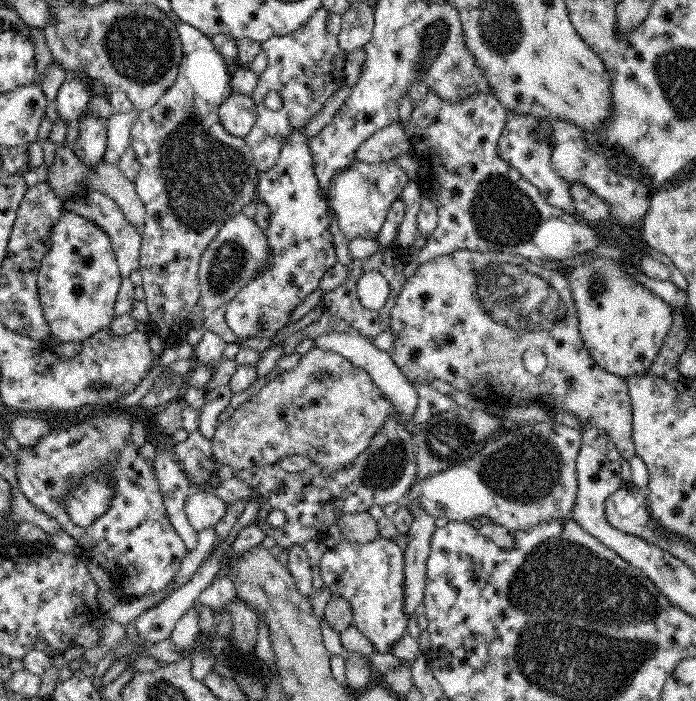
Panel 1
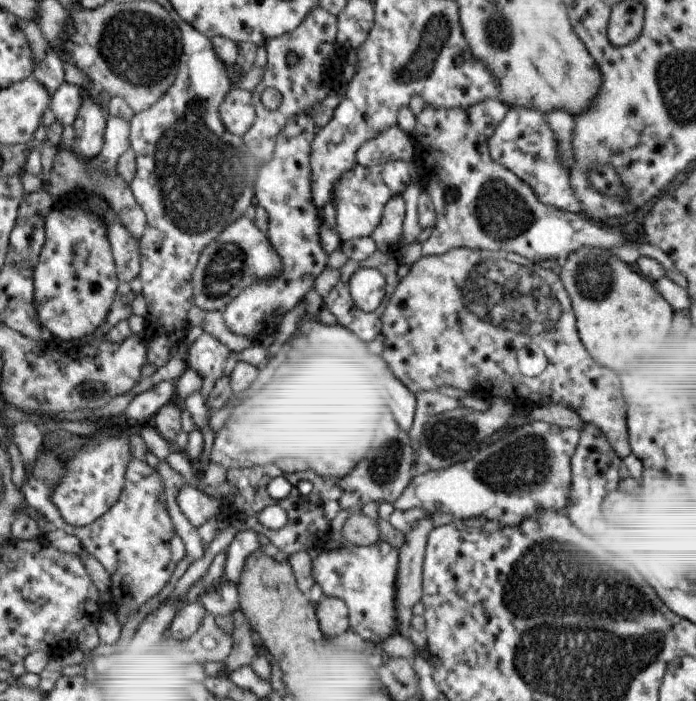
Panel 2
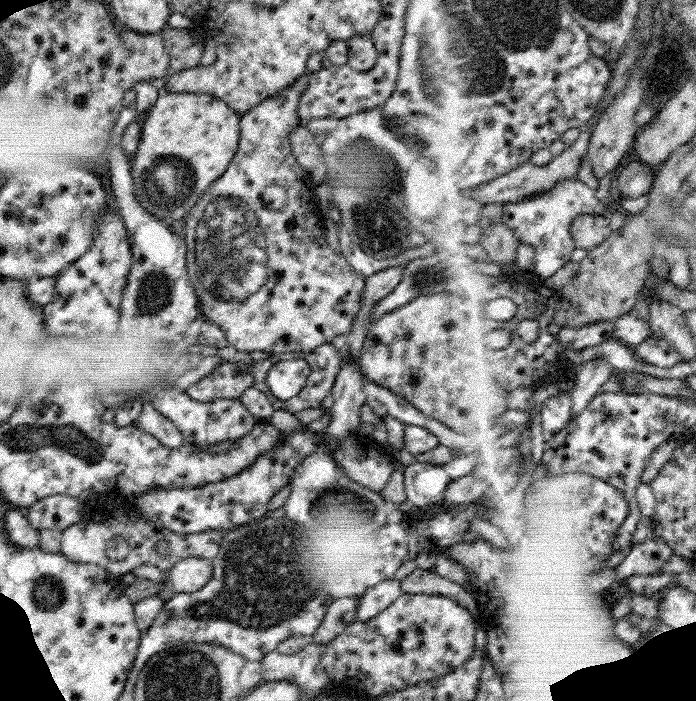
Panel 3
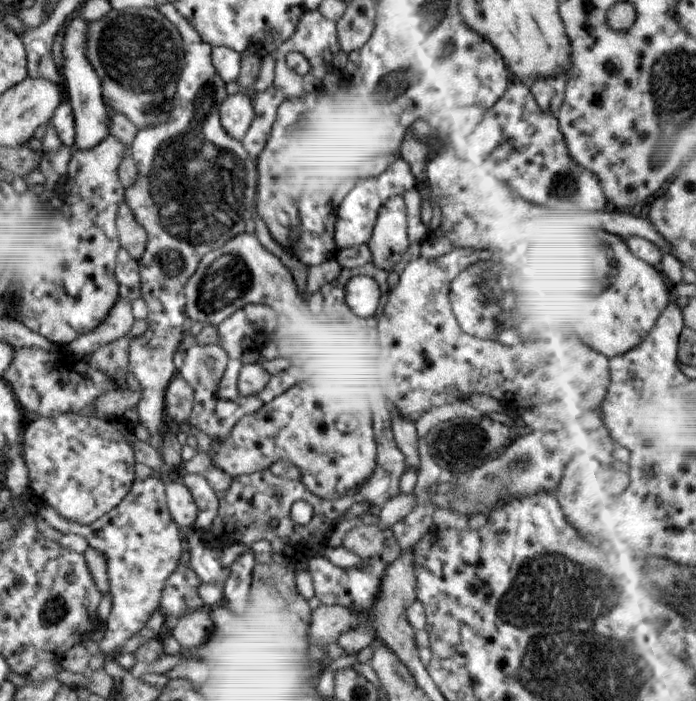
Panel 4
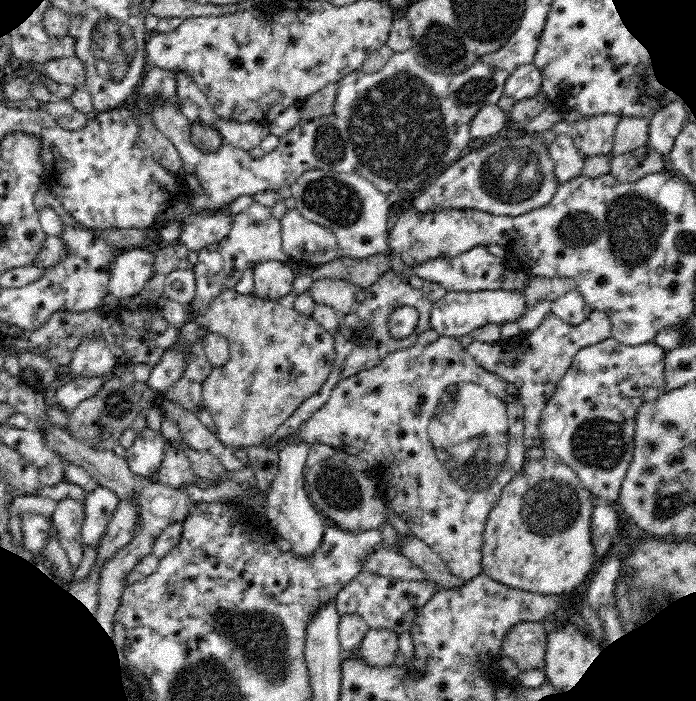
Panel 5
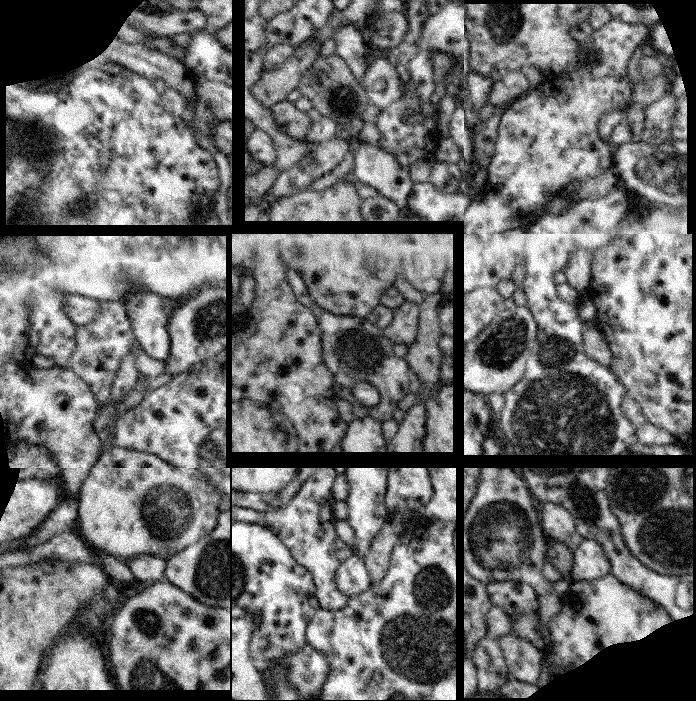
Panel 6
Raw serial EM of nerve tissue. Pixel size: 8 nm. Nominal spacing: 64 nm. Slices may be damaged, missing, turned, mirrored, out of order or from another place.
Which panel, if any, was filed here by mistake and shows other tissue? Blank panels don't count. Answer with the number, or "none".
none

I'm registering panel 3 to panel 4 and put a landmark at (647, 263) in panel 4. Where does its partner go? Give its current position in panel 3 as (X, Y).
(136, 133)

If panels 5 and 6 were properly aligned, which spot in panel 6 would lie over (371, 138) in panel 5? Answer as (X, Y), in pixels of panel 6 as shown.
(557, 395)

